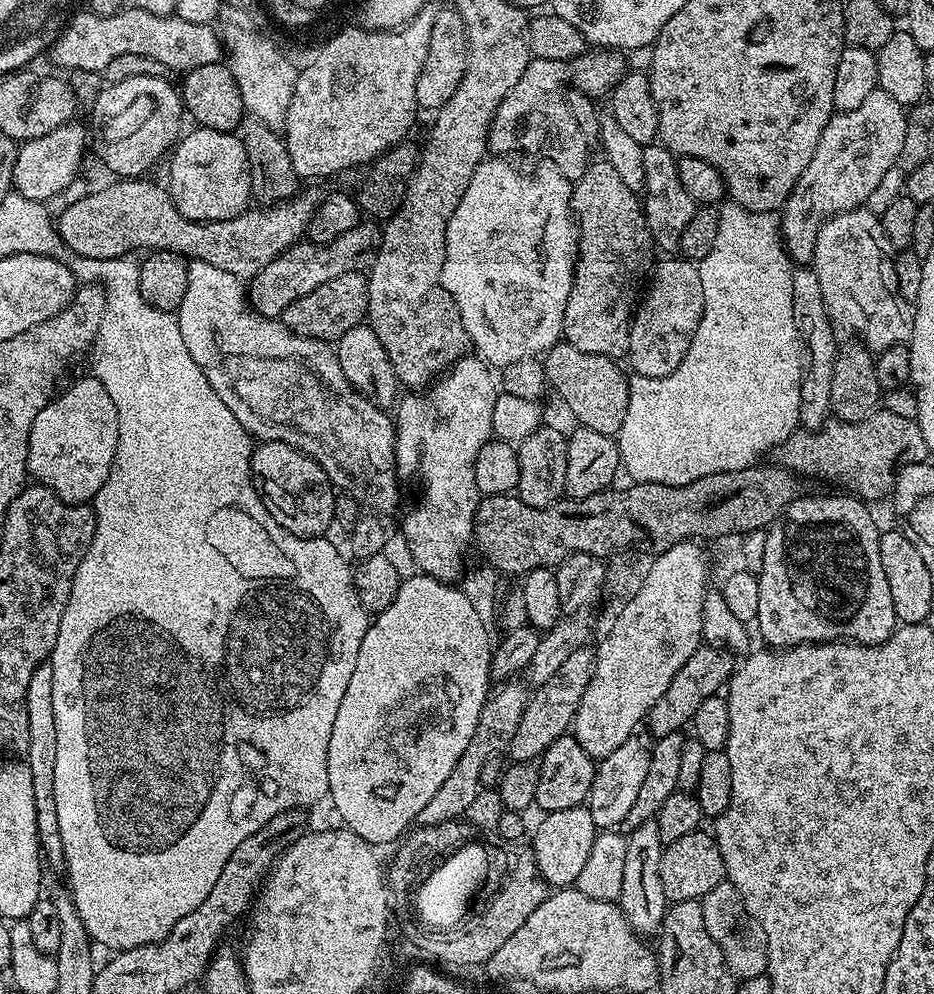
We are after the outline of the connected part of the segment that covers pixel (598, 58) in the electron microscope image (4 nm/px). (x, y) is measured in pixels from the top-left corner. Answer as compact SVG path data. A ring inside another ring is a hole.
M589 50L576 60L537 60L529 59L522 78L518 78L514 90L502 98L502 106L492 119L488 131L488 147L493 153L508 154L519 148L537 148L549 156L551 163L570 181L577 181L588 169L590 163L590 145L582 138L582 130L578 130L578 122L574 122L574 114L570 114L570 106L566 99L568 83L577 92L586 92L593 98L611 93L626 71L626 65L619 51Z

